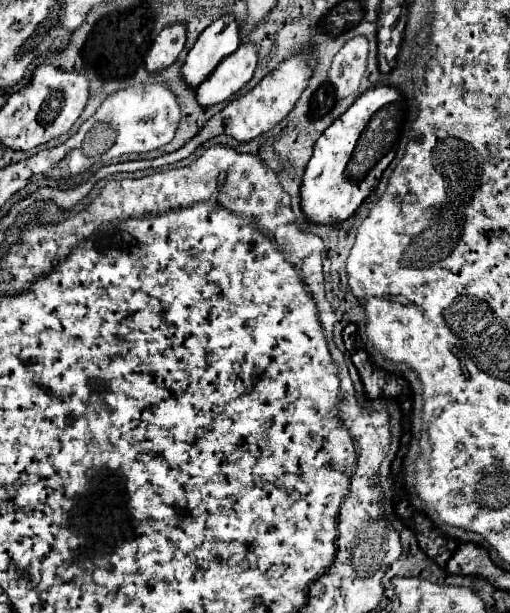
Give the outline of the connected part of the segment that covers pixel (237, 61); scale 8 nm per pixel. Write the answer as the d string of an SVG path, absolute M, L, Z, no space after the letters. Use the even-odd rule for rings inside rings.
M242 43L238 51L222 59L208 81L196 89L198 105L212 107L236 95L252 79L256 61L256 47L252 43Z

